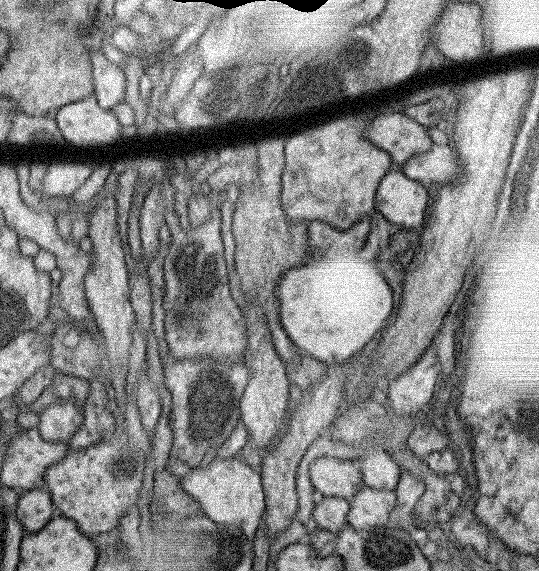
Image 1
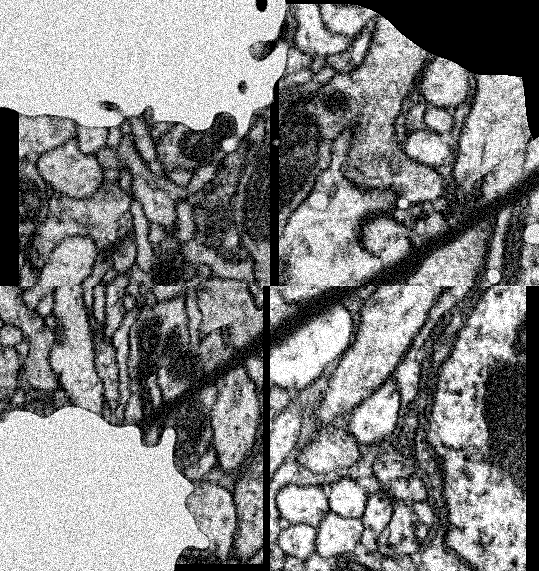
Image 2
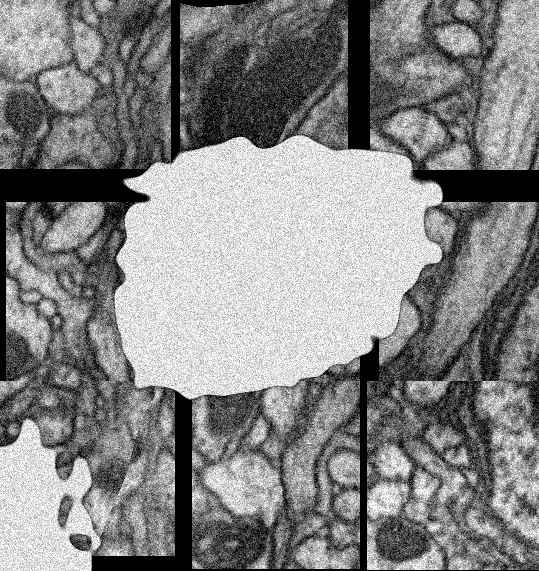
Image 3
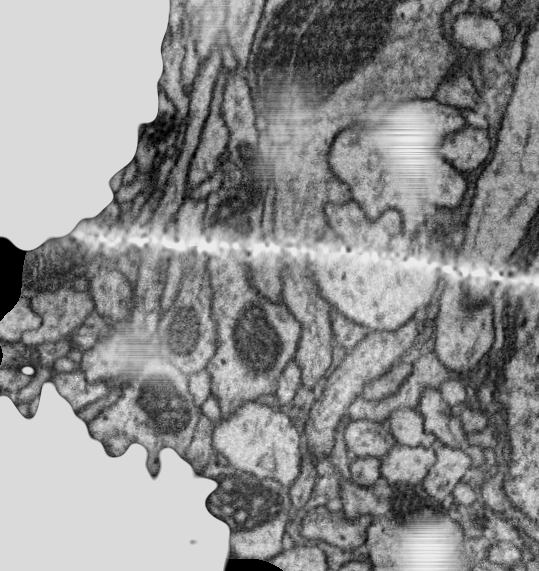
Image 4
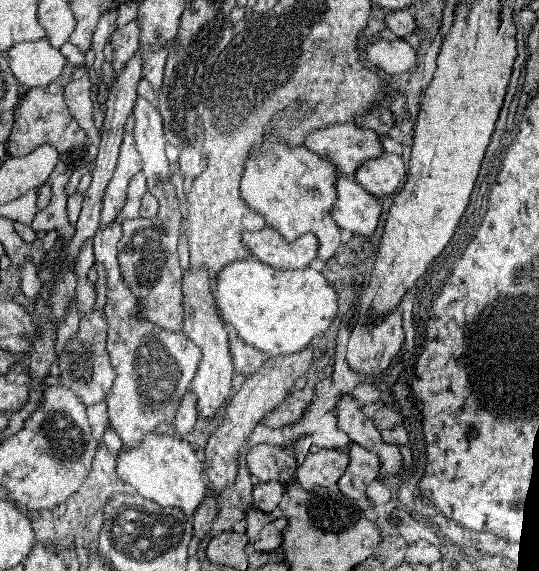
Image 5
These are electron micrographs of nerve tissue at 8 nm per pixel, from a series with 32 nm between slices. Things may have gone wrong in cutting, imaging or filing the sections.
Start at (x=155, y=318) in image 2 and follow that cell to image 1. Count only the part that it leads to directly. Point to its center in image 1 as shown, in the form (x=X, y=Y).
(x=201, y=320)

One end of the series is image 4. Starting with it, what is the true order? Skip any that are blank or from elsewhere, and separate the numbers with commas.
4, 5, 3, 1, 2

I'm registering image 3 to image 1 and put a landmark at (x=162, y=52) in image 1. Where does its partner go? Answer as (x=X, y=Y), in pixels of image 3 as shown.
(x=142, y=14)

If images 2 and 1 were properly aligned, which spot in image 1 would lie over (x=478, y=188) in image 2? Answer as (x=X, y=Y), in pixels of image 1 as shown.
(x=462, y=101)

